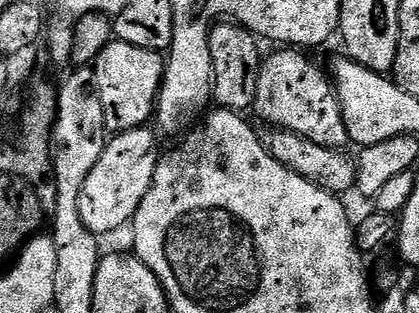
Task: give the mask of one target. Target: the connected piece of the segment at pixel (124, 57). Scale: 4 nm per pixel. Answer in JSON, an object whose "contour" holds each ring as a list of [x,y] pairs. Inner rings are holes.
{"contour":[[[112,40],[96,51],[97,63],[93,74],[97,77],[95,94],[101,97],[105,122],[113,132],[137,130],[155,114],[155,103],[165,73],[166,59],[158,51],[135,48],[126,42]]]}

